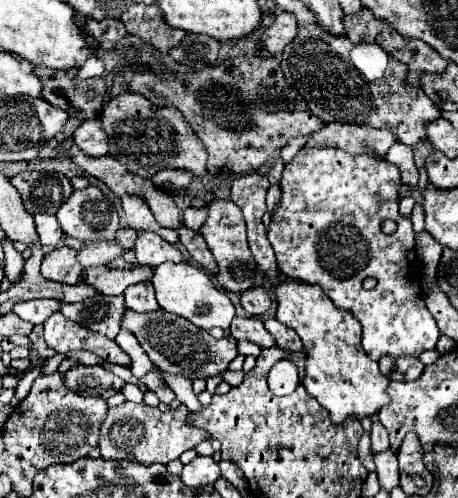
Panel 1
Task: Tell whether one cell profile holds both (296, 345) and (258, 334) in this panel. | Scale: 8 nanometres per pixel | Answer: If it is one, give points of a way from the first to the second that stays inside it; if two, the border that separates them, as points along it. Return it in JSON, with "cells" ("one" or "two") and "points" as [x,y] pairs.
{"cells":"two","points":[[264,318],[264,326],[268,329],[268,332],[270,332],[270,334],[272,334],[272,336],[274,337],[276,345]]}

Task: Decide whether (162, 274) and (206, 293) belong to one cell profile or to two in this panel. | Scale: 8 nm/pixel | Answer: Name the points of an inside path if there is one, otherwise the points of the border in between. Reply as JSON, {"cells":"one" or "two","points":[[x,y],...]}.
{"cells":"one","points":[[185,283]]}

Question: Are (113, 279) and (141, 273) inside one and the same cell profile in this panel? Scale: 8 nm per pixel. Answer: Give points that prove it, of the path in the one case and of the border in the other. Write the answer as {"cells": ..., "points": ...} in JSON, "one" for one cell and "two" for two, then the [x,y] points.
{"cells":"one","points":[[127,280]]}

